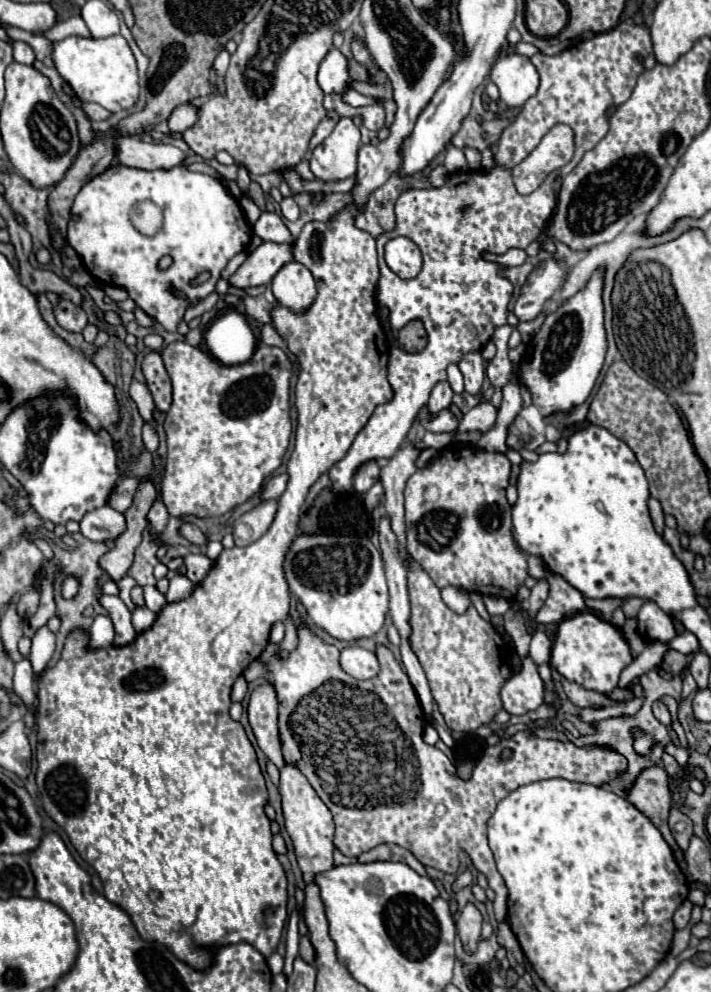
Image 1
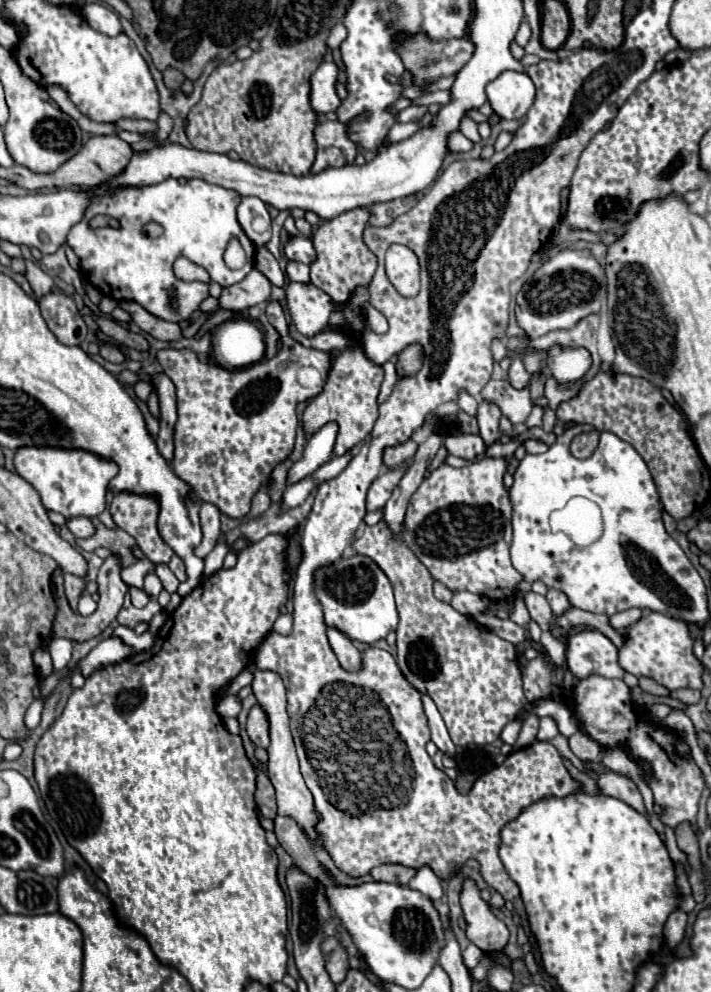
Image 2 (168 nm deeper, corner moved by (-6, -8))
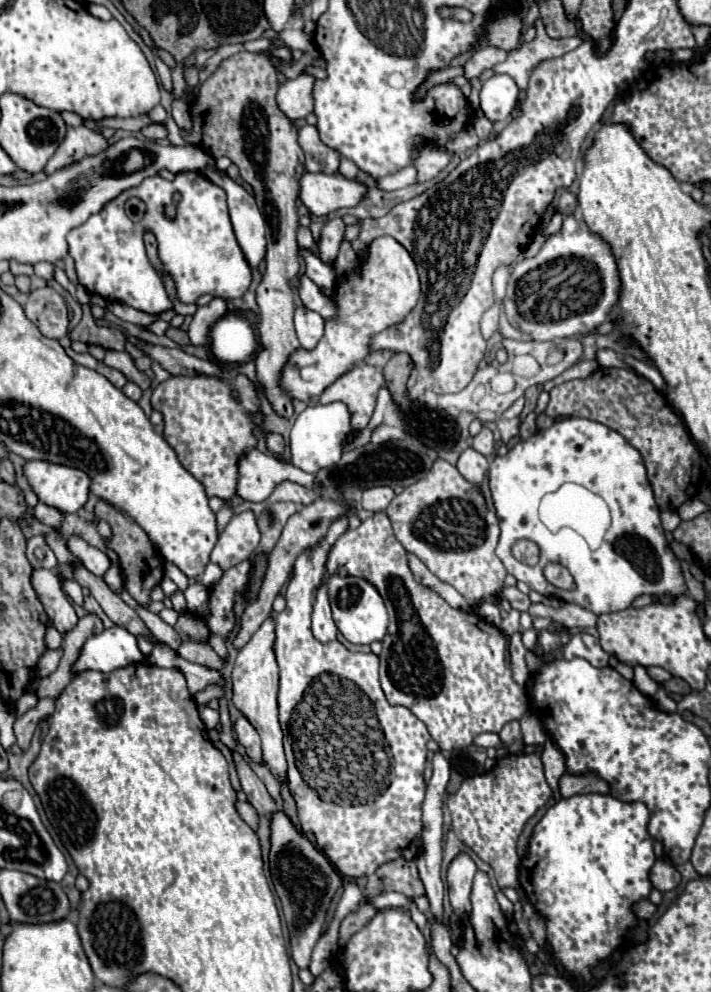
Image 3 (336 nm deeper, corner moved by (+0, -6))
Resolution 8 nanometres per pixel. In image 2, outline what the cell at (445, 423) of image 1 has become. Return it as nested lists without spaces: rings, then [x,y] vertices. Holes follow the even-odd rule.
[[[459,433],[459,435],[447,435],[445,437],[445,447],[451,455],[463,457],[463,459],[473,459],[475,455],[485,453],[485,443],[481,441],[479,435],[473,433]]]

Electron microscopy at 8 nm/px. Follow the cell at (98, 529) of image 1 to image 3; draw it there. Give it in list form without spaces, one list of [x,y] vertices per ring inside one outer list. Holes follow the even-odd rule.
[[[37,503],[37,507],[33,509],[33,515],[37,521],[49,525],[49,527],[59,527],[63,521],[63,513],[55,507],[49,507],[45,503]]]

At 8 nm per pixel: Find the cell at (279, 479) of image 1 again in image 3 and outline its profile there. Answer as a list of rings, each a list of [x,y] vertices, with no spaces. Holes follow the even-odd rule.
[[[335,401],[327,405],[311,405],[297,415],[291,429],[291,463],[307,473],[317,473],[323,467],[335,465],[343,455],[343,445],[353,433],[351,413],[345,403]]]

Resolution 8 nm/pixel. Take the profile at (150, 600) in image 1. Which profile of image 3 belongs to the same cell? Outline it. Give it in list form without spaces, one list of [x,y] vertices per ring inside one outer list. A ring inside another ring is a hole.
[[[69,535],[69,539],[67,539],[67,549],[69,549],[71,555],[75,555],[75,557],[83,563],[83,567],[85,567],[87,571],[91,571],[91,573],[97,575],[97,577],[103,577],[105,571],[109,569],[109,557],[107,557],[103,551],[91,547],[91,545],[89,545],[85,539],[81,539],[79,535]]]

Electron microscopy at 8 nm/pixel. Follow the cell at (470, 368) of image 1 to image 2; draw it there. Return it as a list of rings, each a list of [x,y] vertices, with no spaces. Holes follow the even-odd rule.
[[[479,401],[477,421],[479,421],[479,435],[483,437],[485,445],[491,445],[499,439],[499,417],[501,409],[497,405],[489,405],[489,401]]]

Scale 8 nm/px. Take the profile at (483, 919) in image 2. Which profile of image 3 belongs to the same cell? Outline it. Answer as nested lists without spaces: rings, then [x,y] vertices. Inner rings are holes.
[[[459,853],[447,871],[447,891],[449,891],[449,901],[451,901],[451,909],[459,915],[459,917],[467,917],[471,911],[471,885],[473,885],[473,877],[475,877],[475,863],[467,853]]]

